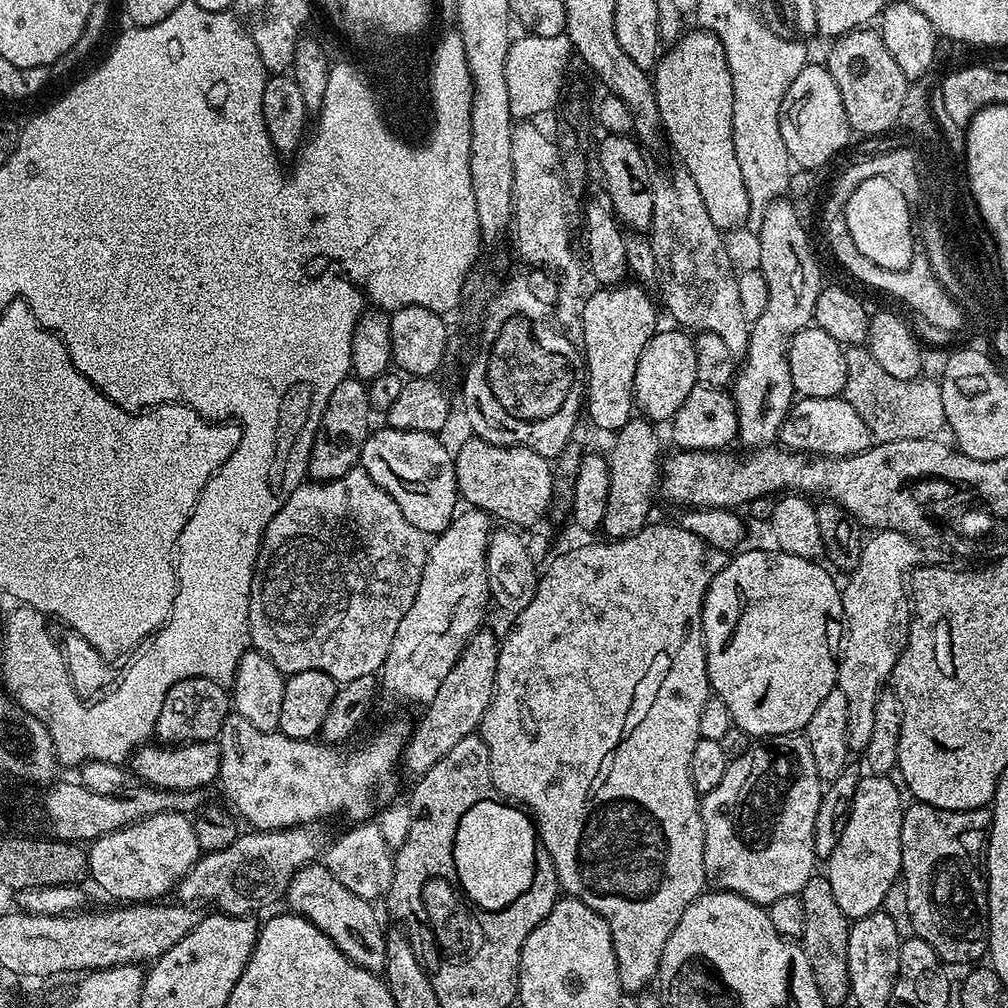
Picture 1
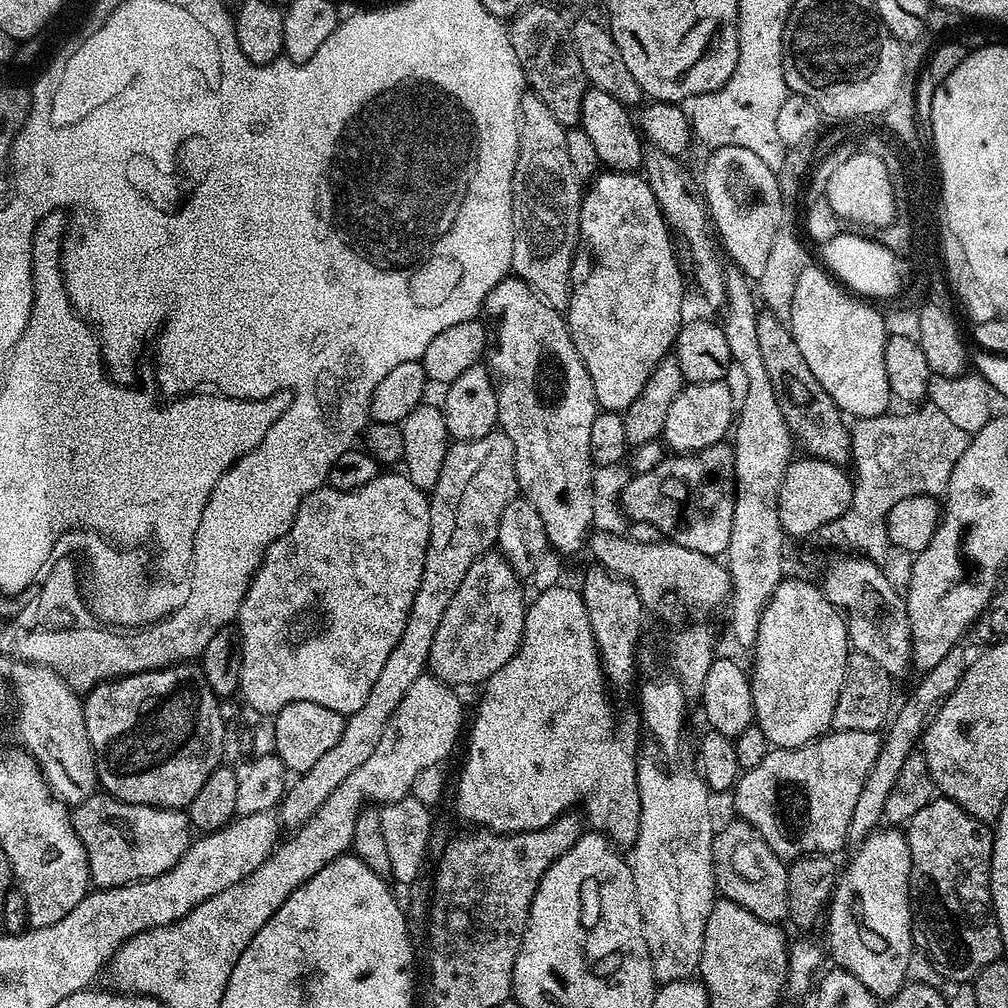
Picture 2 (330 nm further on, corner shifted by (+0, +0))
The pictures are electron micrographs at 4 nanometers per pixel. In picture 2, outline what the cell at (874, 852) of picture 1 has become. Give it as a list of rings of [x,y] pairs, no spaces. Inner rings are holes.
[[[884,826],[875,832],[871,832],[865,840],[859,841],[857,848],[860,849],[853,854],[852,861],[848,864],[848,869],[846,869],[845,872],[843,869],[843,871],[839,873],[836,888],[832,892],[831,901],[826,909],[826,924],[828,920],[828,940],[826,939],[826,948],[830,953],[831,963],[835,965],[835,967],[846,969],[854,978],[858,978],[858,982],[862,982],[862,986],[866,986],[866,990],[870,990],[870,994],[874,994],[877,1000],[887,1002],[900,993],[906,981],[909,979],[908,967],[910,966],[910,958],[914,951],[914,941],[912,938],[914,905],[910,899],[910,889],[912,887],[910,846],[908,845],[908,837],[903,831],[897,830],[892,826]]]

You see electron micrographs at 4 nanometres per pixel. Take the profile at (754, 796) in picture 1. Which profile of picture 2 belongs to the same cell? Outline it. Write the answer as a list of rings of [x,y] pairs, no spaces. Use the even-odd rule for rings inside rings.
[[[846,730],[838,732],[829,731],[820,737],[819,740],[813,740],[810,744],[803,744],[800,748],[772,748],[766,754],[766,758],[762,758],[762,763],[753,768],[747,769],[737,780],[734,789],[734,797],[736,796],[736,813],[739,819],[745,820],[750,826],[754,826],[754,830],[758,830],[758,834],[766,842],[766,846],[770,846],[770,850],[774,850],[774,854],[778,854],[781,860],[791,862],[800,859],[801,856],[814,856],[817,854],[836,854],[843,844],[848,840],[848,827],[850,826],[850,814],[854,814],[854,806],[858,803],[858,794],[862,794],[862,786],[866,786],[866,774],[870,774],[870,770],[874,766],[874,762],[878,758],[878,754],[882,747],[882,736],[880,732],[867,732],[866,730]]]

